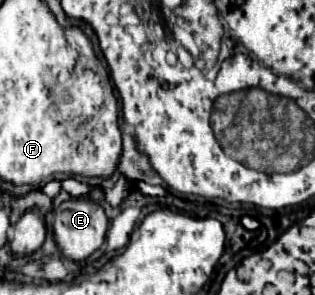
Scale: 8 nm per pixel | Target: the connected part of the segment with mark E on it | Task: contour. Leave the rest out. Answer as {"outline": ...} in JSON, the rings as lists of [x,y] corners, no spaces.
{"outline":[[[78,197],[68,199],[54,209],[54,235],[60,251],[74,261],[84,261],[92,251],[96,251],[106,237],[108,231],[108,217],[104,213],[104,207],[92,199],[92,197]]]}

